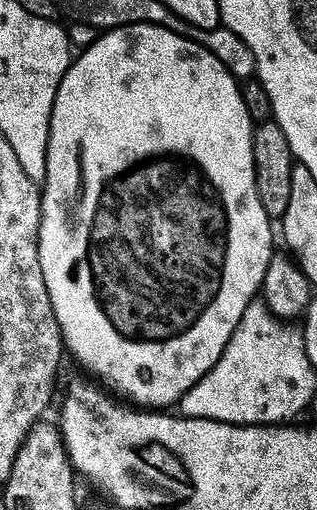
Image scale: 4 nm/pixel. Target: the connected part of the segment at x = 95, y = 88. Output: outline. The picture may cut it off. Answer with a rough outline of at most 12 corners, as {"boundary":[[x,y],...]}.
{"boundary":[[160,25],[57,87],[41,275],[136,406],[273,252],[240,82]]}

